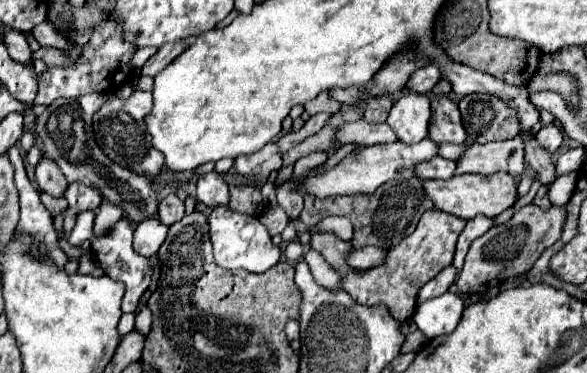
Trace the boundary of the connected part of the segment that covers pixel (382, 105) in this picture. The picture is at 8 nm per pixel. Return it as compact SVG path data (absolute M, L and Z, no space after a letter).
M388 97L368 99L366 109L364 109L364 121L366 123L384 123L390 107L392 107L392 101Z

